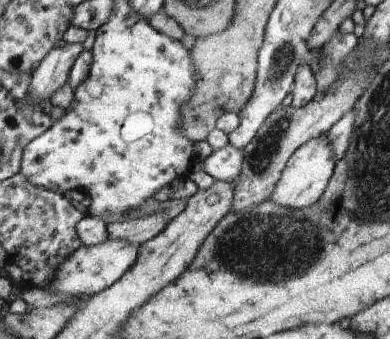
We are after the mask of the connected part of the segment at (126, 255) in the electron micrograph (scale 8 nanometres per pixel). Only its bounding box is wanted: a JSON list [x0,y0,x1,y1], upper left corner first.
[46,240,140,298]

